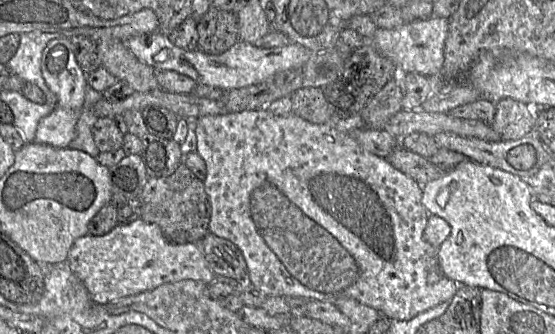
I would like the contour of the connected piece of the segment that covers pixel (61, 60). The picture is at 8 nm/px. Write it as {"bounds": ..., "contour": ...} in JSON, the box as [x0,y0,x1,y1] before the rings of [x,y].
{"bounds":[33,36,87,148],"contour":[[[61,36],[46,45],[41,58],[41,73],[47,87],[56,96],[57,103],[54,110],[38,123],[33,142],[67,148],[75,137],[76,124],[83,110],[87,85],[87,74],[76,61],[70,38]]]}

